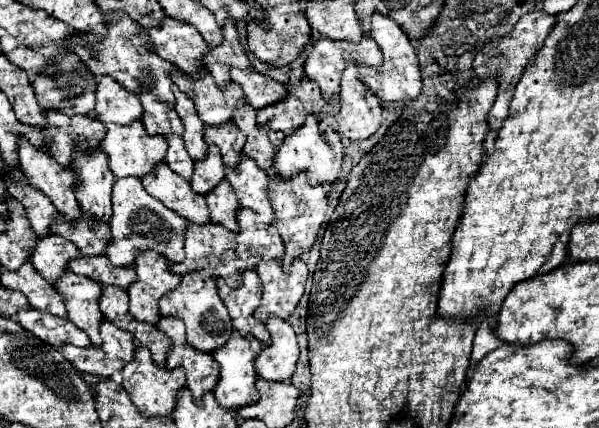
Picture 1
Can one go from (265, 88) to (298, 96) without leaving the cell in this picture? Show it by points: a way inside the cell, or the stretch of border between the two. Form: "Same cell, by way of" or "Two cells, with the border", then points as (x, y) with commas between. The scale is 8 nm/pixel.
Two cells, with the border (257, 110), (265, 109), (266, 107), (270, 107), (270, 105), (279, 103), (281, 100), (284, 100), (285, 96), (287, 95), (288, 87)

